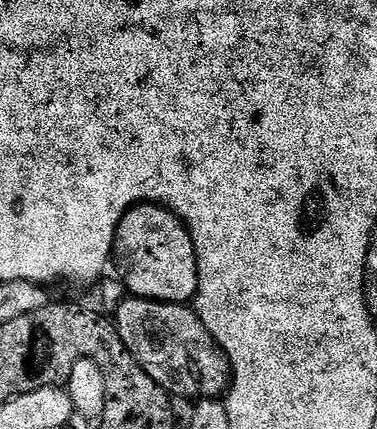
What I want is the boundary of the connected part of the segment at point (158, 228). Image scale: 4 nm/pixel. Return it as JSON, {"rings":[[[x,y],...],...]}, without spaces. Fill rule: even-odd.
{"rings":[[[143,202],[126,211],[116,233],[114,266],[120,269],[118,277],[131,297],[181,304],[195,299],[198,288],[196,249],[192,247],[192,237],[184,221],[165,206]]]}

